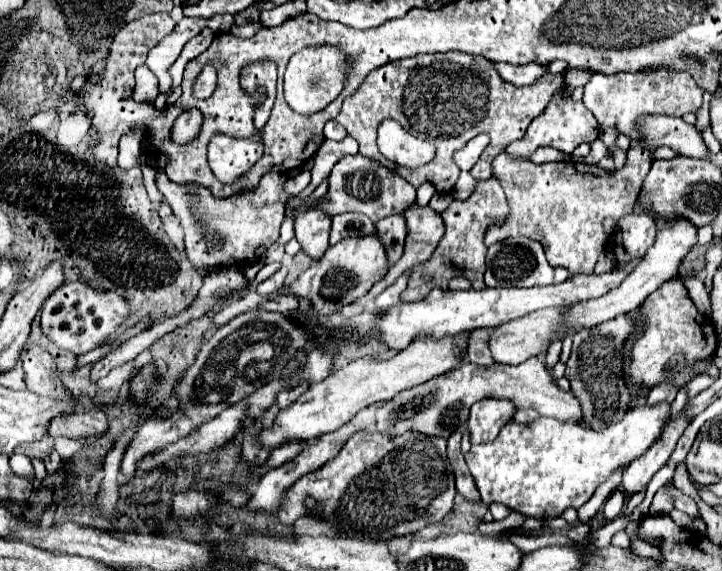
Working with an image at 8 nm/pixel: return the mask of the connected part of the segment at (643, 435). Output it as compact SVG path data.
M632 406L626 416L604 430L582 428L580 424L538 418L532 424L506 424L498 438L488 444L474 444L466 452L466 464L476 480L482 504L504 504L530 518L558 518L566 508L580 508L612 470L642 456L660 436L670 406Z

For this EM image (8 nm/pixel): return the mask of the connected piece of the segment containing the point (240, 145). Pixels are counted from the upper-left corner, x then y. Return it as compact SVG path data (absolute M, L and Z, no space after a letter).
M216 134L208 144L208 166L224 184L238 182L261 158L264 145L259 135L236 139Z

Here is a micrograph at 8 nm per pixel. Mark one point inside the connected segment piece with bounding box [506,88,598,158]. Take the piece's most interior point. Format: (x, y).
(565, 124)

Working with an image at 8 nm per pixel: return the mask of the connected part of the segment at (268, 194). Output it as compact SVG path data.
M162 170L156 172L156 186L180 218L186 234L186 254L196 268L244 266L264 256L266 248L278 240L284 210L291 196L284 192L286 176L270 172L262 176L262 184L248 194L230 198L214 198L200 184L176 184Z

